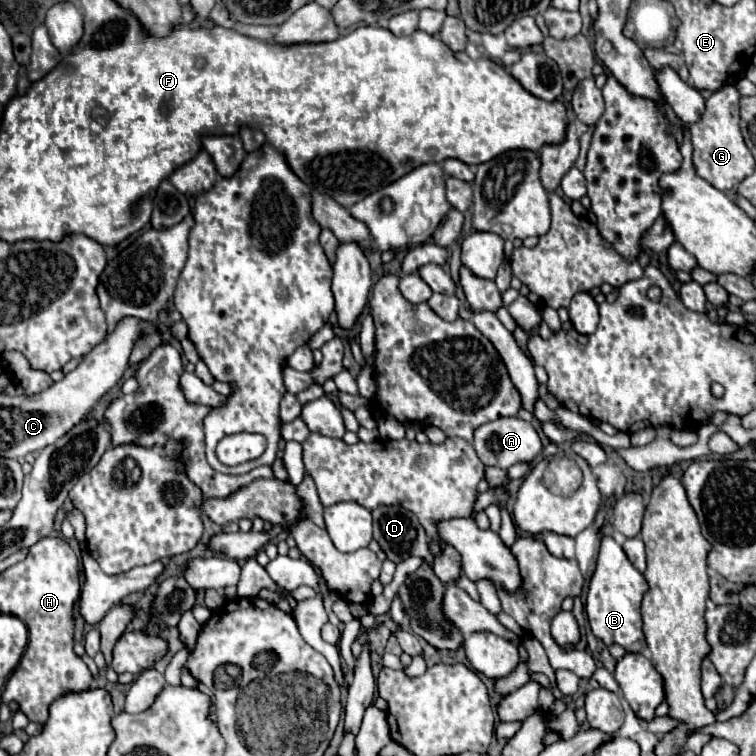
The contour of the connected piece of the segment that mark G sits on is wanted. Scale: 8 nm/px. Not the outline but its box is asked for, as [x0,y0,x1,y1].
[690,86,754,190]

